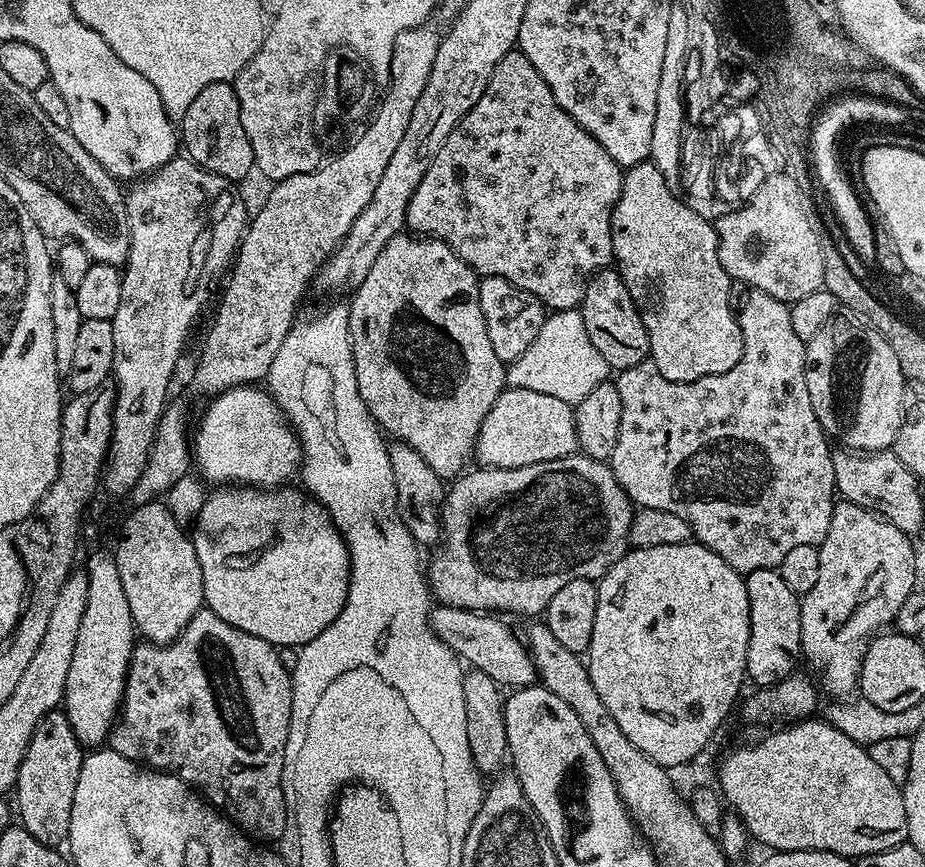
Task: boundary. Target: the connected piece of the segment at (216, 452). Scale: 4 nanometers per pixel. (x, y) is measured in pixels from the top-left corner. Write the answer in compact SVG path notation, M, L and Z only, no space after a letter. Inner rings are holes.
M241 386L238 388L231 388L230 390L226 390L225 392L213 395L211 397L212 400L208 404L208 409L205 410L204 413L200 416L200 425L195 425L194 428L194 439L191 441L190 447L194 453L194 464L195 467L200 467L199 475L203 477L205 481L209 485L212 483L212 486L251 486L254 488L278 488L289 483L288 480L292 475L294 477L301 471L301 448L300 448L300 440L296 435L295 429L290 425L287 417L284 415L283 410L280 408L278 402L271 395L268 390L265 390L260 386Z

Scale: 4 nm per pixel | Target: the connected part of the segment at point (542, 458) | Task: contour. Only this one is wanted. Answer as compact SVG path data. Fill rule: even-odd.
M508 386L482 422L474 456L486 468L517 468L566 458L577 448L576 413L569 401L554 398L554 394L538 394L538 390Z

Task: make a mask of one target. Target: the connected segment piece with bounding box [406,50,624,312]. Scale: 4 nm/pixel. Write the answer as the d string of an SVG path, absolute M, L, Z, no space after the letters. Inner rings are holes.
M513 50L505 54L498 66L494 66L494 74L490 74L490 82L482 98L478 98L478 102L474 102L472 109L460 119L456 128L450 130L450 138L446 138L434 162L430 162L430 170L422 174L422 182L418 182L418 190L414 190L408 203L406 224L413 233L446 242L446 246L450 246L450 250L454 250L454 254L458 254L458 258L465 260L480 276L506 278L506 282L537 296L545 309L564 312L567 308L576 308L589 280L613 263L612 211L620 197L623 181L624 172L620 165L610 158L610 154L606 154L606 150L602 150L602 146L588 131L578 126L574 118L570 118L570 114L566 114L566 110L562 110L562 106L558 106L550 86L546 86L542 74L534 70L534 62L530 62L524 52Z

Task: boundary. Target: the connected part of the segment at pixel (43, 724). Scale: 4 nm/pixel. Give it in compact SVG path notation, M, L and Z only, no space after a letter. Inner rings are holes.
M63 710L47 712L41 718L30 744L26 746L14 785L14 808L18 813L19 827L34 834L38 842L60 846L67 841L74 786L78 786L78 774L85 755L85 749L78 742L74 730L70 730L70 722Z

